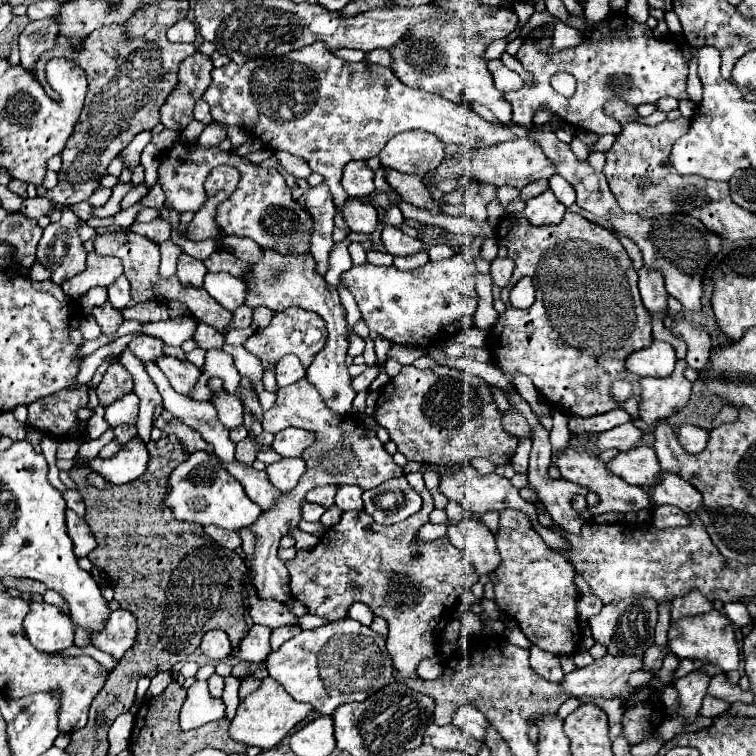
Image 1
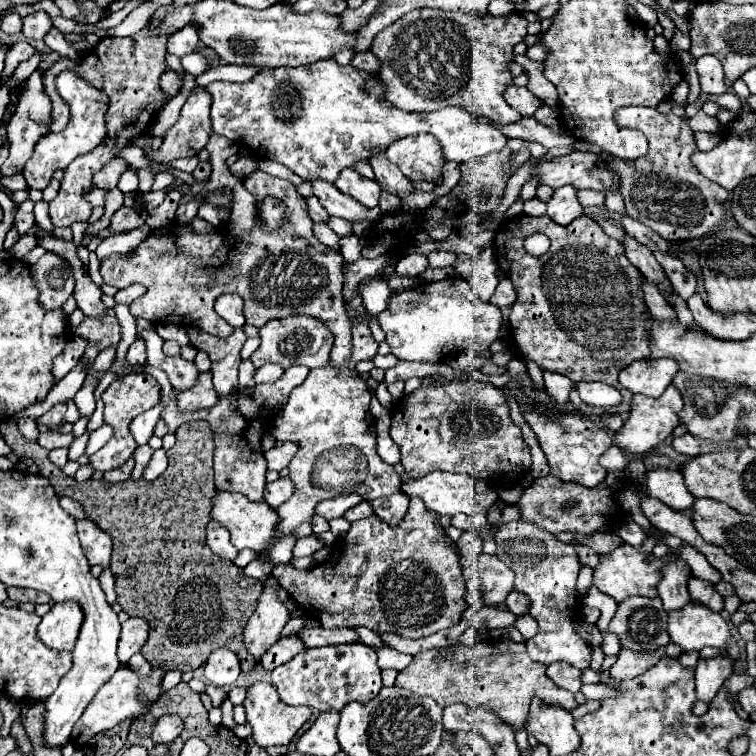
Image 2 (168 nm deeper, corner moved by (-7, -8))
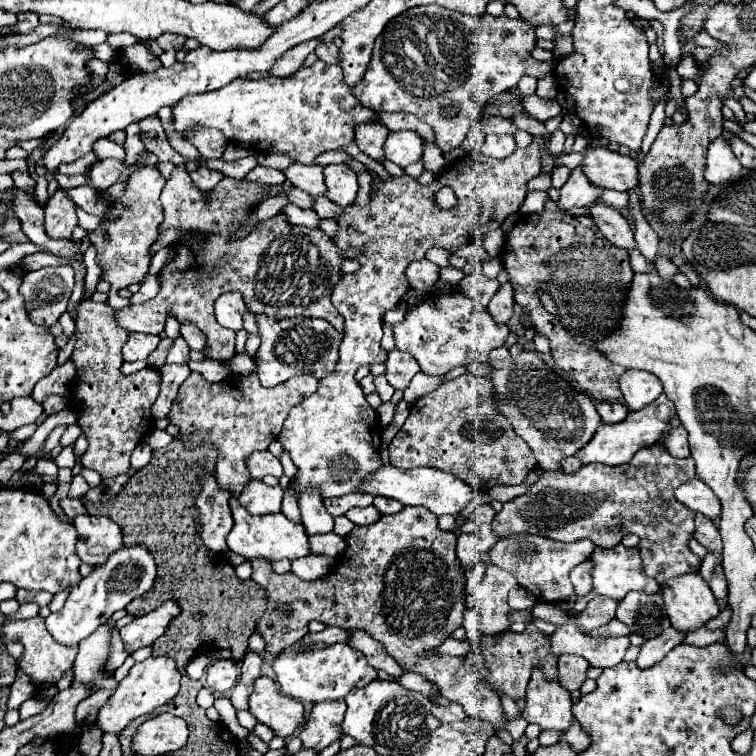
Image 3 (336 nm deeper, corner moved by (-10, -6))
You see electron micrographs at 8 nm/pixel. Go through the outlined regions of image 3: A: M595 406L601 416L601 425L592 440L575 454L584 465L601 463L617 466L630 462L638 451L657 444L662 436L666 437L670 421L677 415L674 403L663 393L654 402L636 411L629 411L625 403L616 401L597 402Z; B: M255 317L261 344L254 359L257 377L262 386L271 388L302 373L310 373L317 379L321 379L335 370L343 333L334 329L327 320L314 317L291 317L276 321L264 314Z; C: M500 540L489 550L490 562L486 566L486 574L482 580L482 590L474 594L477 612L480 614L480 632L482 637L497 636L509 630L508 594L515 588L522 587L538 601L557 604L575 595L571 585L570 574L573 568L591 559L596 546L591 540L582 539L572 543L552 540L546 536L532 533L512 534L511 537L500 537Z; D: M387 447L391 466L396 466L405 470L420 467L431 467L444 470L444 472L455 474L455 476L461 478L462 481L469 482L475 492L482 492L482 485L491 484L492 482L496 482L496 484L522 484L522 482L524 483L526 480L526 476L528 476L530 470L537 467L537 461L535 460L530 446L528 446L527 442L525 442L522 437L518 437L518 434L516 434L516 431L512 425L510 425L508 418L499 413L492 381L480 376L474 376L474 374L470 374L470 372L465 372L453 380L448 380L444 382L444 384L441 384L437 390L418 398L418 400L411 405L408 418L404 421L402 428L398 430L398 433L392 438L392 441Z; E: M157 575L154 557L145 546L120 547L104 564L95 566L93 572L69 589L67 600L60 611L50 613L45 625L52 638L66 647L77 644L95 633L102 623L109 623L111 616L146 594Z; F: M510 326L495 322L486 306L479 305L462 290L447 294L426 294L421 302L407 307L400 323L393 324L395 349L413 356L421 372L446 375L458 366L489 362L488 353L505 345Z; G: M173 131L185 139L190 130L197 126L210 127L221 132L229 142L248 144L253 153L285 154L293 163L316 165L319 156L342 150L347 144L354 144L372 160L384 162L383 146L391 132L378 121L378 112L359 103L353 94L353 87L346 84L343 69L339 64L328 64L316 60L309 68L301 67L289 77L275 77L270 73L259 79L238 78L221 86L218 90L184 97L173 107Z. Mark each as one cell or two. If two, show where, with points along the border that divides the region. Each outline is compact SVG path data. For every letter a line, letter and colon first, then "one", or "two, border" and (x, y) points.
A: two, border (628, 410), (625, 418), (615, 424), (601, 423)
B: one
C: two, border (492, 564), (494, 563), (509, 571), (515, 577), (519, 586)
D: one
E: one
F: one
G: two, border (377, 121), (360, 124), (354, 130), (355, 142)

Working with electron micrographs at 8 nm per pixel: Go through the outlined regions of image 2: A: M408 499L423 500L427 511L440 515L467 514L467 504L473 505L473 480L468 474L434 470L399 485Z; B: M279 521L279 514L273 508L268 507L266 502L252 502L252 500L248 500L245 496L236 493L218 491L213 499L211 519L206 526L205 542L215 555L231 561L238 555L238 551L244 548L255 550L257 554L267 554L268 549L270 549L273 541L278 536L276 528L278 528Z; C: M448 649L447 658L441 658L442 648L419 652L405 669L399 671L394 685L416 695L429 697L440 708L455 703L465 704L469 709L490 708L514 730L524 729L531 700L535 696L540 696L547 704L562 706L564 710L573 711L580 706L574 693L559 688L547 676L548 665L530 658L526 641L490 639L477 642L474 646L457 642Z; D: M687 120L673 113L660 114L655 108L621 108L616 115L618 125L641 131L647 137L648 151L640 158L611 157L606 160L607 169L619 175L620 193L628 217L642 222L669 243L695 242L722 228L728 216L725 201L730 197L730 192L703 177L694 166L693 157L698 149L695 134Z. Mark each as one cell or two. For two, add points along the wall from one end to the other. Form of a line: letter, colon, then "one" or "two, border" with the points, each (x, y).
A: one
B: two, border (211, 519), (217, 520), (226, 528), (229, 540), (238, 550)
C: one
D: one

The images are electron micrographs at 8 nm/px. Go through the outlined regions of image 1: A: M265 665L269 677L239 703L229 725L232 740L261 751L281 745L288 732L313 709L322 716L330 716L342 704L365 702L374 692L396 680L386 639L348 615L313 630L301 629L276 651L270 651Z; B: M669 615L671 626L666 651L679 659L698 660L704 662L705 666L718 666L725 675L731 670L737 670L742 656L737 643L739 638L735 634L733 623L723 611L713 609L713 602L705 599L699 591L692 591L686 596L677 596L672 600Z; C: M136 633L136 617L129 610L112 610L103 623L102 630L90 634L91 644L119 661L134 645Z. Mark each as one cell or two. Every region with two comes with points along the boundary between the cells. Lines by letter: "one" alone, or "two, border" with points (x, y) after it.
A: two, border (269, 677), (278, 682), (296, 700), (307, 702), (313, 708)
B: two, border (712, 610), (705, 614), (692, 615), (671, 623)
C: one

